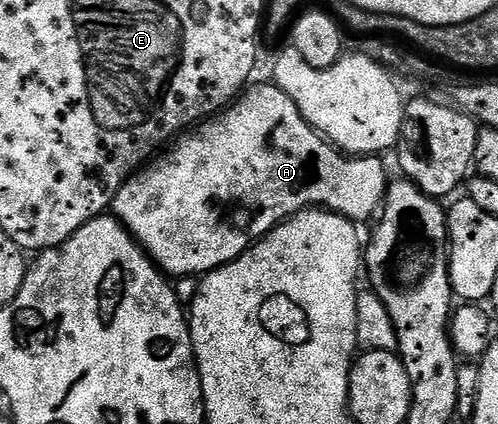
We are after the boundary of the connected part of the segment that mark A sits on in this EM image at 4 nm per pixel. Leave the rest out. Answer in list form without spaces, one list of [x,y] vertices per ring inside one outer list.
[[[267,82],[267,84],[257,85],[256,88],[250,88],[248,87],[234,103],[224,108],[222,112],[194,125],[190,130],[184,131],[162,155],[152,159],[150,163],[140,168],[135,175],[128,178],[121,186],[121,190],[115,195],[113,205],[115,219],[120,220],[130,230],[131,235],[139,241],[143,251],[154,260],[160,272],[168,277],[202,277],[204,274],[212,272],[214,268],[225,266],[236,260],[246,248],[250,248],[255,241],[274,230],[277,225],[291,216],[296,216],[299,212],[304,212],[306,208],[321,208],[328,212],[336,212],[338,216],[344,216],[346,220],[362,222],[362,220],[369,219],[371,215],[372,219],[383,207],[383,198],[387,195],[389,175],[387,176],[387,168],[382,164],[382,159],[379,156],[349,156],[340,152],[334,144],[324,140],[309,122],[305,122],[301,110],[297,110],[297,106],[291,101],[289,94],[282,92],[274,82]]]

